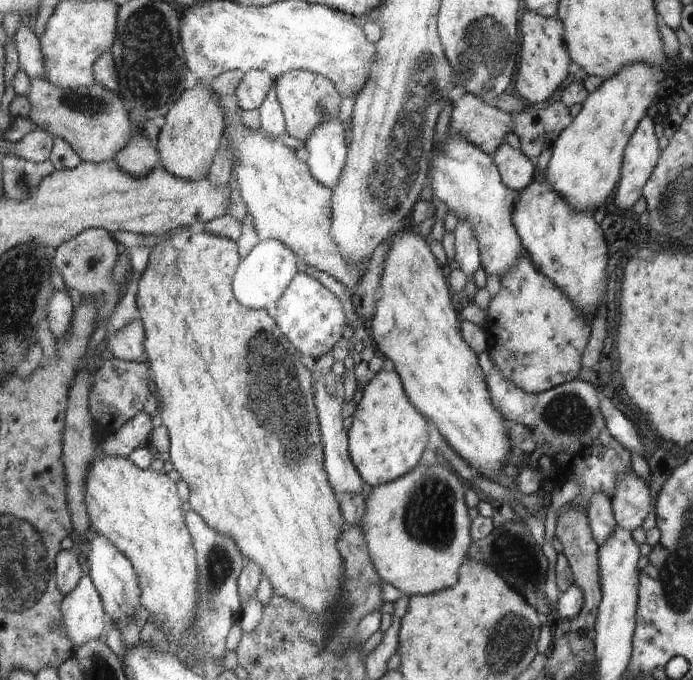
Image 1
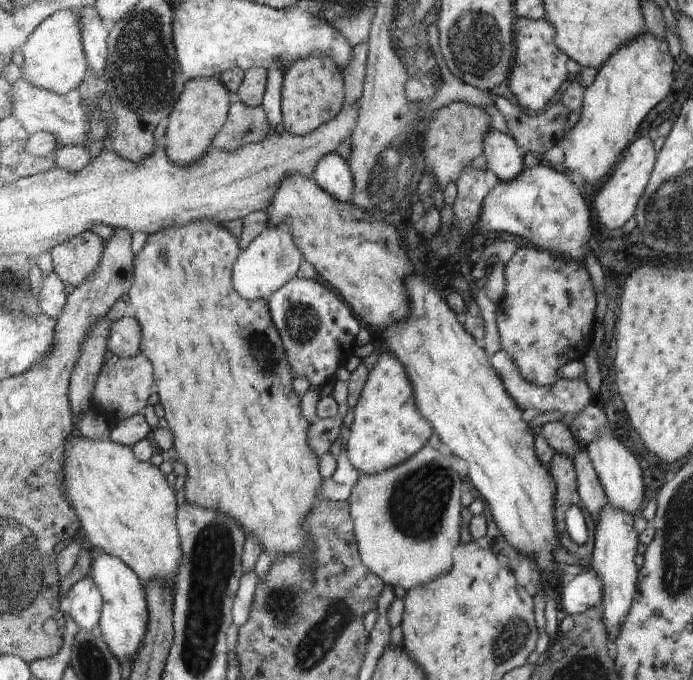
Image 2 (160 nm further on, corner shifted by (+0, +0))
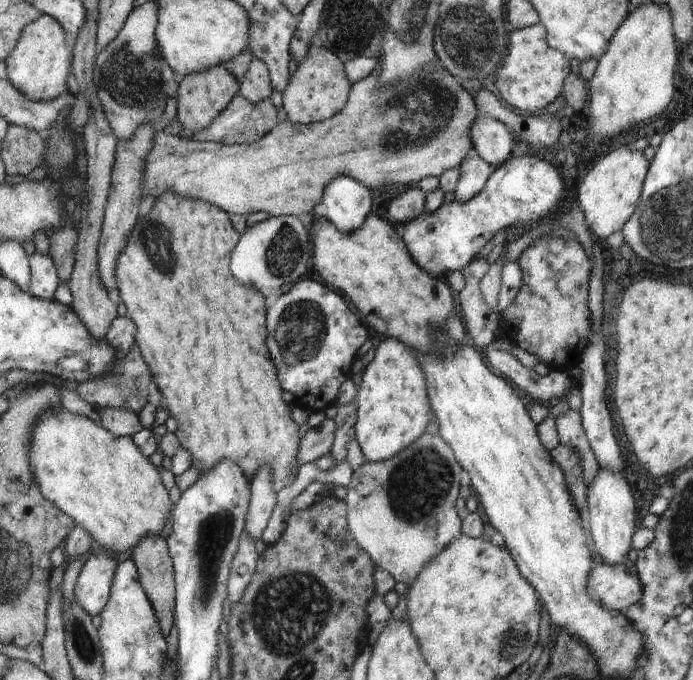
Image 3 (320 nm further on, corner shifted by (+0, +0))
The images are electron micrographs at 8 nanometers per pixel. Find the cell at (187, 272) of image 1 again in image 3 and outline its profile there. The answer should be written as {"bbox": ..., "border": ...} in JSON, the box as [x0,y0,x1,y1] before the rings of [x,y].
{"bbox":[115,189,301,491],"border":[[[174,189],[165,190],[156,196],[151,211],[136,221],[130,237],[127,238],[127,245],[123,248],[123,252],[118,258],[118,264],[115,266],[115,274],[118,276],[117,291],[120,301],[126,305],[126,315],[132,319],[138,328],[136,344],[140,346],[140,352],[144,354],[144,360],[152,370],[154,382],[158,384],[158,390],[162,392],[170,414],[178,420],[178,430],[174,434],[178,437],[181,448],[185,448],[192,454],[192,465],[200,473],[203,473],[216,468],[224,459],[232,459],[239,464],[245,475],[251,480],[251,476],[260,468],[260,465],[268,463],[273,468],[273,482],[278,491],[282,486],[293,483],[297,476],[298,466],[295,462],[299,450],[298,438],[301,436],[298,436],[297,424],[294,424],[292,418],[288,416],[286,404],[282,400],[282,387],[279,385],[278,371],[275,363],[272,364],[268,348],[264,344],[264,338],[266,338],[266,302],[264,302],[264,296],[252,286],[238,284],[232,274],[224,276],[224,270],[228,270],[230,252],[234,250],[240,237],[239,232],[232,226],[226,211],[219,206],[214,206],[204,199],[177,195]]]}

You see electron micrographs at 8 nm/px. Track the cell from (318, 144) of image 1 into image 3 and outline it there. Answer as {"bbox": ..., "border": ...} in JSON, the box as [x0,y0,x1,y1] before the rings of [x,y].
{"bbox":[320,177,373,235],"border":[[[336,177],[325,189],[320,209],[324,218],[328,219],[340,232],[350,235],[358,230],[372,211],[373,196],[368,187],[350,177]]]}

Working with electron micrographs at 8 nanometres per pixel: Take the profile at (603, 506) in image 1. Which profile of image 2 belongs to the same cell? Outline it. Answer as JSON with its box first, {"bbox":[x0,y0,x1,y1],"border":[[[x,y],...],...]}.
{"bbox":[573,441,608,521],"border":[[[579,441],[573,463],[577,472],[577,489],[583,502],[582,506],[586,507],[595,521],[603,506],[608,503],[607,496],[594,470],[586,445]]]}

